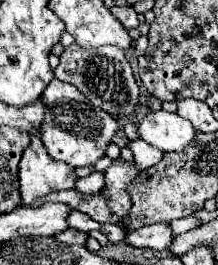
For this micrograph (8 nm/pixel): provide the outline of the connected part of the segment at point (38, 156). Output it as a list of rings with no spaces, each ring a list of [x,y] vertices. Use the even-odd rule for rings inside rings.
[[[34,135],[22,153],[18,179],[22,205],[32,205],[34,201],[44,199],[48,193],[72,189],[76,183],[76,173],[68,163],[52,159],[42,147],[38,135]]]

